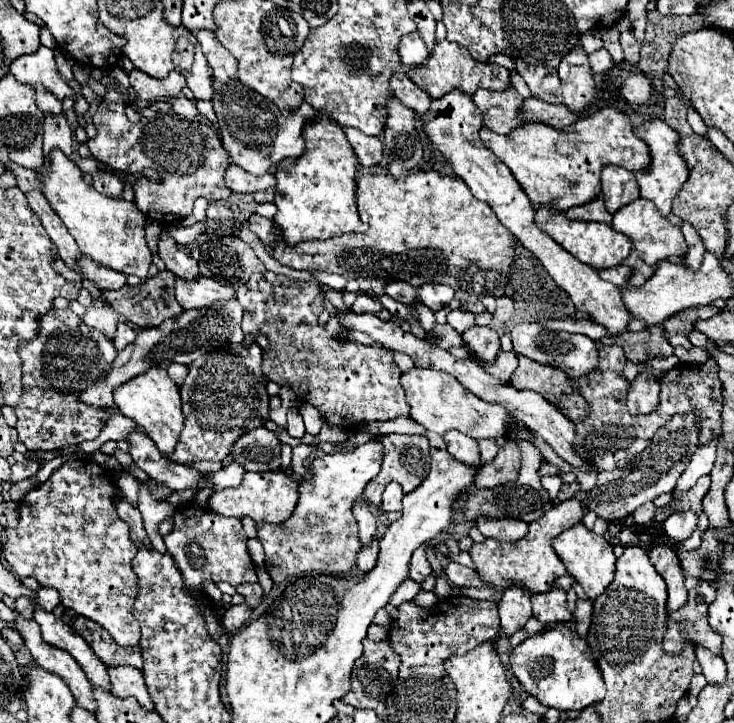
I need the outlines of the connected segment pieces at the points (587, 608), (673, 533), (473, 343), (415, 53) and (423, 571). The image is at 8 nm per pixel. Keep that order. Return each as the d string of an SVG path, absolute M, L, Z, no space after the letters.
M578 600L576 610L574 610L574 620L576 620L576 632L580 634L580 638L586 636L586 630L590 626L590 618L592 618L592 602Z
M682 512L682 514L672 514L664 522L664 530L672 540L682 542L682 540L690 538L690 534L696 530L696 524L698 524L698 516L690 514L690 512Z
M474 326L462 334L464 348L482 362L494 362L500 352L500 340L498 334L488 326Z
M418 32L405 35L399 43L399 54L403 65L412 66L422 63L429 57L429 52L420 40Z
M420 546L418 550L414 550L412 558L410 558L410 570L408 570L408 578L422 584L426 576L430 576L432 568L426 560L426 546Z

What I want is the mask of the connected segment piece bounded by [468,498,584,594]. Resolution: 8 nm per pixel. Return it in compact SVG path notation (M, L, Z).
M576 498L564 500L564 502L554 504L552 510L548 510L540 520L530 522L528 534L518 542L498 542L498 540L488 538L482 544L474 544L468 554L470 554L470 558L476 566L476 572L478 572L480 580L486 586L496 588L496 592L504 592L510 586L520 586L528 592L544 594L546 590L550 590L550 586L554 584L554 580L558 576L566 574L566 568L564 568L562 560L558 556L554 556L552 540L560 532L578 524L582 520L582 516L584 516L584 510L582 510L580 500L576 500Z

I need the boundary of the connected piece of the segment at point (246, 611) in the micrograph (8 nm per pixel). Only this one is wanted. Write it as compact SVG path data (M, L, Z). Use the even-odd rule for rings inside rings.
M246 604L230 606L230 608L226 610L226 614L222 616L222 624L224 624L224 630L226 630L228 634L232 634L232 632L240 630L240 628L242 628L242 626L248 622L250 614L252 614L252 608L248 608Z

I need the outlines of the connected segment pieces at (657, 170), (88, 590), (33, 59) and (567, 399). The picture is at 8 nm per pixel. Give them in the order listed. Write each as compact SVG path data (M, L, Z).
M646 120L638 128L634 128L634 132L638 138L646 140L652 150L652 166L646 172L636 174L636 182L640 186L640 196L646 200L652 200L656 204L656 208L660 210L660 214L668 216L672 212L672 200L680 192L682 184L688 180L688 172L690 172L684 156L678 152L680 134L676 130L672 130L664 120Z
M72 458L54 470L44 484L24 496L18 508L20 524L14 530L8 528L8 542L2 552L16 576L34 576L40 586L56 588L64 608L70 608L104 626L120 646L134 646L138 644L140 626L130 614L130 602L134 600L134 570L130 570L130 562L138 548L128 538L128 524L124 524L124 520L116 514L116 500L116 480L112 482L112 476L102 466Z
M40 46L34 54L22 56L18 58L12 66L10 72L26 84L44 84L44 88L48 88L58 100L64 100L66 96L74 96L72 88L62 80L56 62L54 62L54 54L50 48Z
M518 356L518 368L512 374L510 384L518 390L534 390L542 394L546 400L560 406L570 420L584 418L588 414L586 402L574 394L568 376L558 368L542 366L526 356Z

